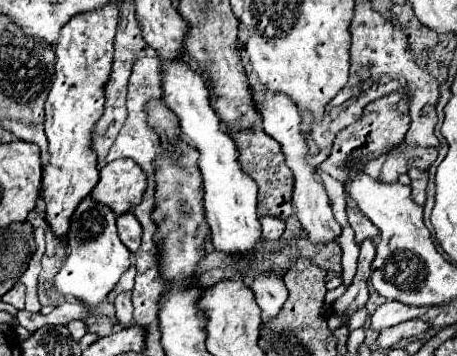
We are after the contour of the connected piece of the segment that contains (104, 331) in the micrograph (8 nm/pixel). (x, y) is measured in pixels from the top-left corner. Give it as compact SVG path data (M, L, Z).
M91 314L85 318L85 326L87 326L87 332L91 334L97 334L99 338L111 334L115 325L119 322L113 320L107 316Z

